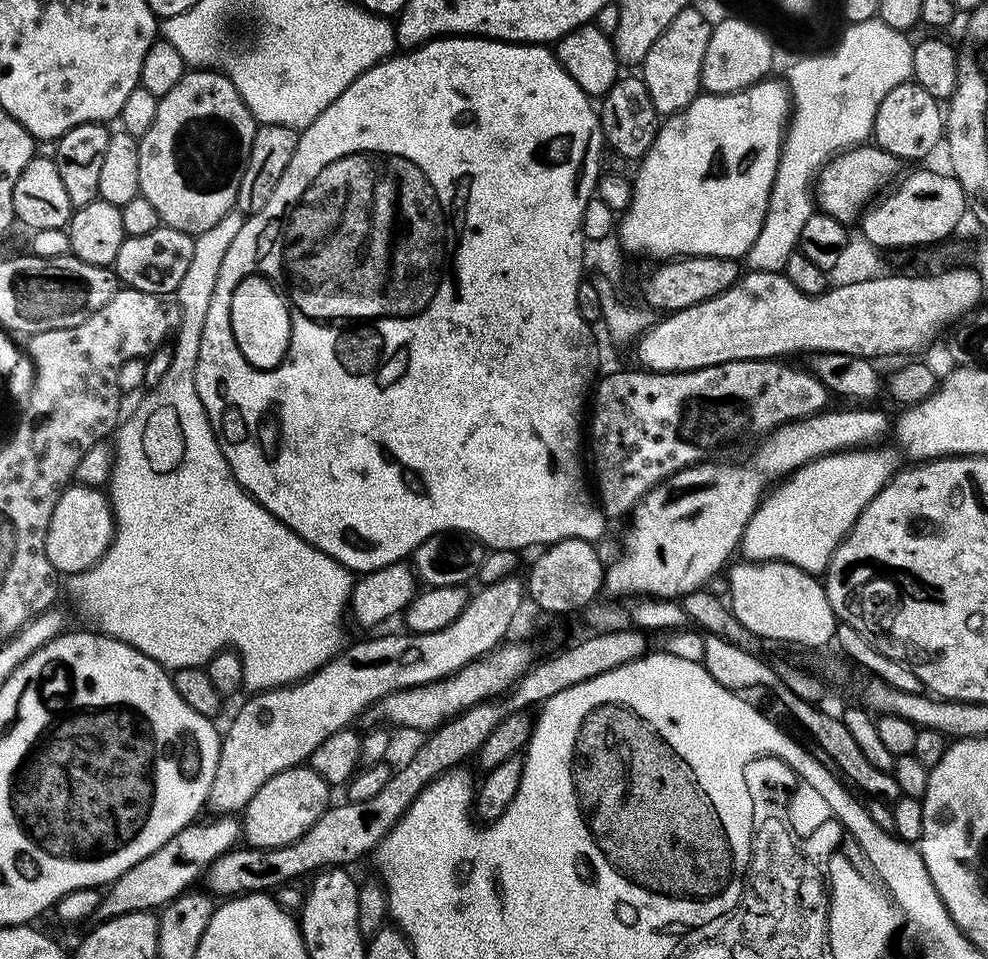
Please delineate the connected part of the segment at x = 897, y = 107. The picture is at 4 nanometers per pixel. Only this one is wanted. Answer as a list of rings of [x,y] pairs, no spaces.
[[[906,81],[891,90],[882,100],[875,116],[873,139],[875,145],[898,160],[920,160],[943,139],[944,112],[941,103],[915,81]]]

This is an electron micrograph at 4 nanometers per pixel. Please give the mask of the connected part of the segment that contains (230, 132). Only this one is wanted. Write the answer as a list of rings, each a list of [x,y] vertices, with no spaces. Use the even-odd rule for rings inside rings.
[[[220,70],[185,71],[184,77],[177,82],[177,85],[165,94],[165,96],[157,99],[154,122],[150,122],[150,130],[146,130],[146,134],[139,137],[138,140],[140,145],[140,149],[138,150],[138,182],[140,183],[140,195],[146,198],[146,202],[151,202],[154,205],[154,210],[158,210],[158,218],[161,225],[187,232],[191,237],[195,238],[201,236],[206,230],[210,230],[210,226],[215,226],[216,223],[222,222],[224,215],[235,209],[238,186],[242,182],[242,174],[248,161],[250,146],[254,142],[254,134],[257,127],[258,121],[250,114],[246,102],[242,102],[242,94],[239,87],[227,74]]]

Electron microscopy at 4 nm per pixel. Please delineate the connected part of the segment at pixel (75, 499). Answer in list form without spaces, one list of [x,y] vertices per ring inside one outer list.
[[[79,482],[73,483],[60,493],[58,502],[52,506],[50,526],[44,543],[46,558],[50,558],[58,574],[84,572],[104,557],[112,544],[113,535],[111,499],[101,489],[87,488]]]

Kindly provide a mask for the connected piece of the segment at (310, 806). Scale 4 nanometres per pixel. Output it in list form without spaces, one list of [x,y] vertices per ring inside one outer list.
[[[310,766],[287,768],[270,778],[250,798],[242,813],[242,836],[249,848],[281,848],[306,834],[330,807],[329,784]]]

